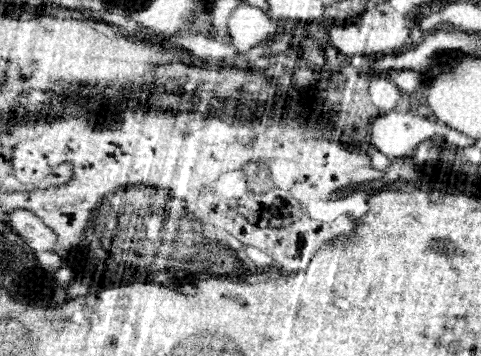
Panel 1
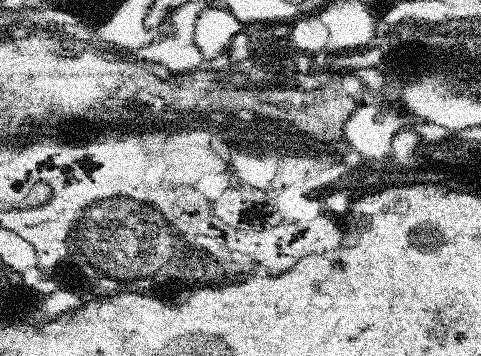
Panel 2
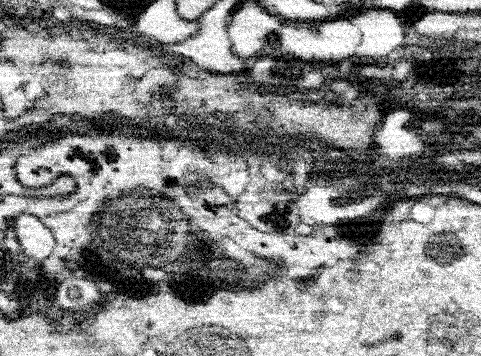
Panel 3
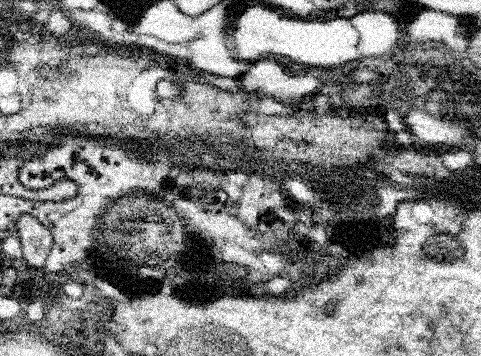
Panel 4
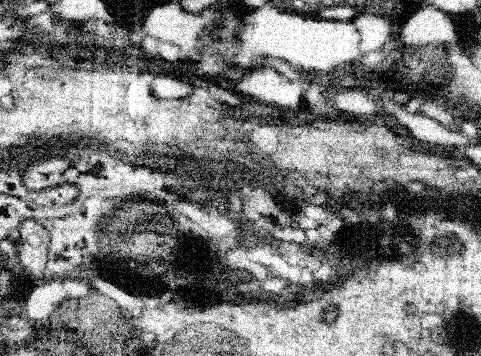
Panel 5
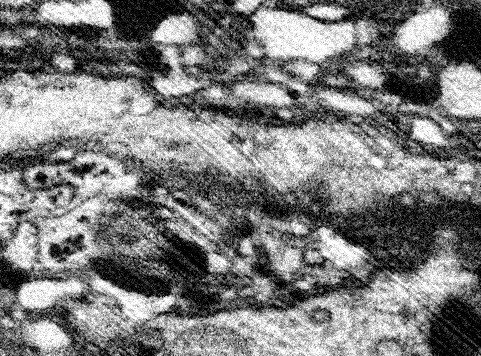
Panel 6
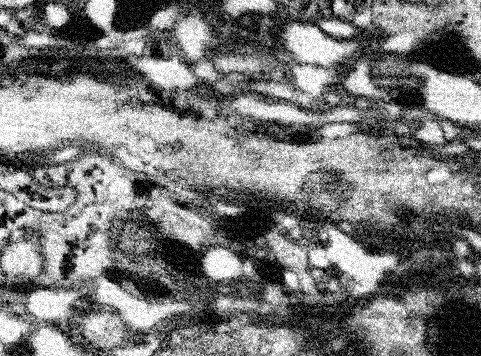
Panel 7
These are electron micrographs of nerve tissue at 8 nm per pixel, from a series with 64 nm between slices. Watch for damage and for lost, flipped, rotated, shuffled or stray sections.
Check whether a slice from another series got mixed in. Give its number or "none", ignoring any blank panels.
none

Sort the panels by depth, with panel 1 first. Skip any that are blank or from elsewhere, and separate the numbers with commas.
1, 2, 3, 4, 5, 6, 7

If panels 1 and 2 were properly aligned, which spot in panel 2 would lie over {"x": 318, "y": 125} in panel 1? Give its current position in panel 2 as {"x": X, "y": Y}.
{"x": 291, "y": 123}

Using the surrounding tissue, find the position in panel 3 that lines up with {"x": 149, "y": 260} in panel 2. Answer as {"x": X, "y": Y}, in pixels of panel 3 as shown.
{"x": 167, "y": 253}

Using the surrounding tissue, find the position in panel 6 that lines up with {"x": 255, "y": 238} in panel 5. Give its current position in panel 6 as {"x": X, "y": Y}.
{"x": 250, "y": 242}

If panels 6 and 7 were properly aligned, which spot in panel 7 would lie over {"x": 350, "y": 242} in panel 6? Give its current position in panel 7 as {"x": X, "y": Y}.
{"x": 355, "y": 240}

